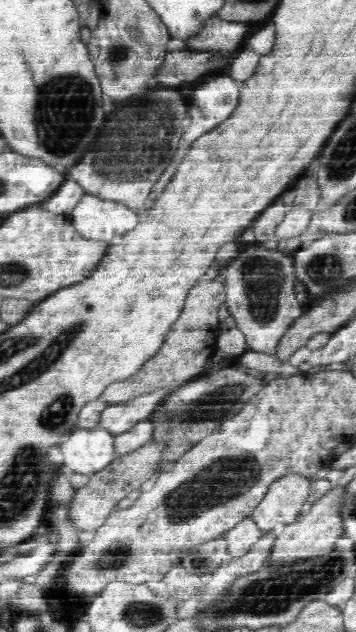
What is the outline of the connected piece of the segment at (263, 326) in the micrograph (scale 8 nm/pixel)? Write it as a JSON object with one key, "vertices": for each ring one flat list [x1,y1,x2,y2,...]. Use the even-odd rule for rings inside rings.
{"vertices":[[262,243,247,244,245,250,225,266,223,276,227,278,226,305,244,334,246,350,275,355,285,333,303,314,303,303,297,300,297,293,293,291,297,279,293,254,267,248]]}

